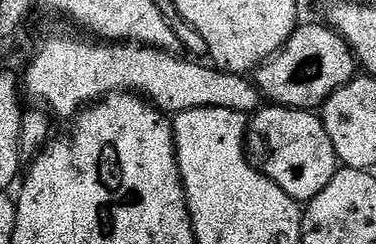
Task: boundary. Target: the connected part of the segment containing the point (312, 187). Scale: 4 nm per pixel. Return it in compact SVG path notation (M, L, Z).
M263 106L249 117L246 125L246 155L255 168L261 170L266 177L284 194L288 194L299 202L309 202L332 182L337 174L340 161L332 146L332 138L328 138L328 130L322 125L321 115L305 108L283 108L281 106Z

